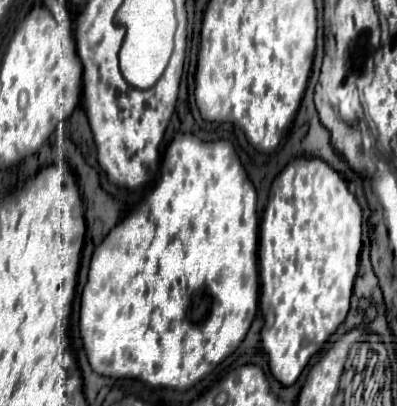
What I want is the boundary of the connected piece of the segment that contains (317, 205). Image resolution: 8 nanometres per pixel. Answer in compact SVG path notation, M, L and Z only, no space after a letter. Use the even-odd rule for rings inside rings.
M296 159L288 163L282 169L282 173L274 179L270 189L270 199L262 215L260 249L258 249L260 285L262 285L260 301L274 311L274 325L264 327L262 331L262 347L268 357L272 375L284 387L296 383L304 367L310 363L312 355L316 355L324 347L330 335L346 319L360 263L360 249L362 249L360 225L362 225L360 205L348 191L346 181L322 159Z

